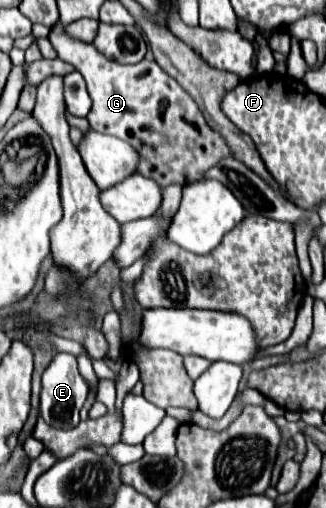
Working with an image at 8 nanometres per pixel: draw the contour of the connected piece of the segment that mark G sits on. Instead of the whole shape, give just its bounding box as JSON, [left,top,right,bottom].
[48,20,232,186]

